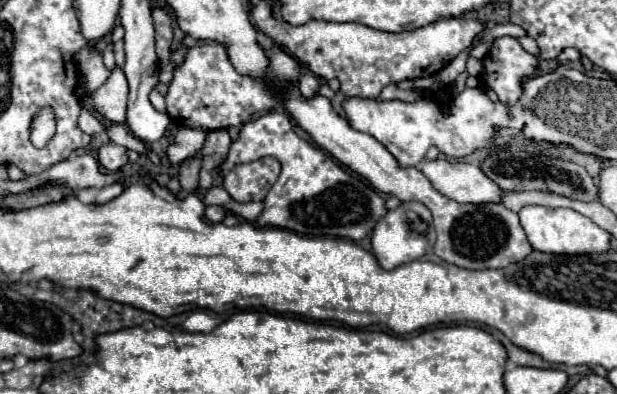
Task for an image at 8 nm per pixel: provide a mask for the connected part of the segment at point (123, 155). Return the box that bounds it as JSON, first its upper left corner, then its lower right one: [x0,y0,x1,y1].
[97,140,129,172]

